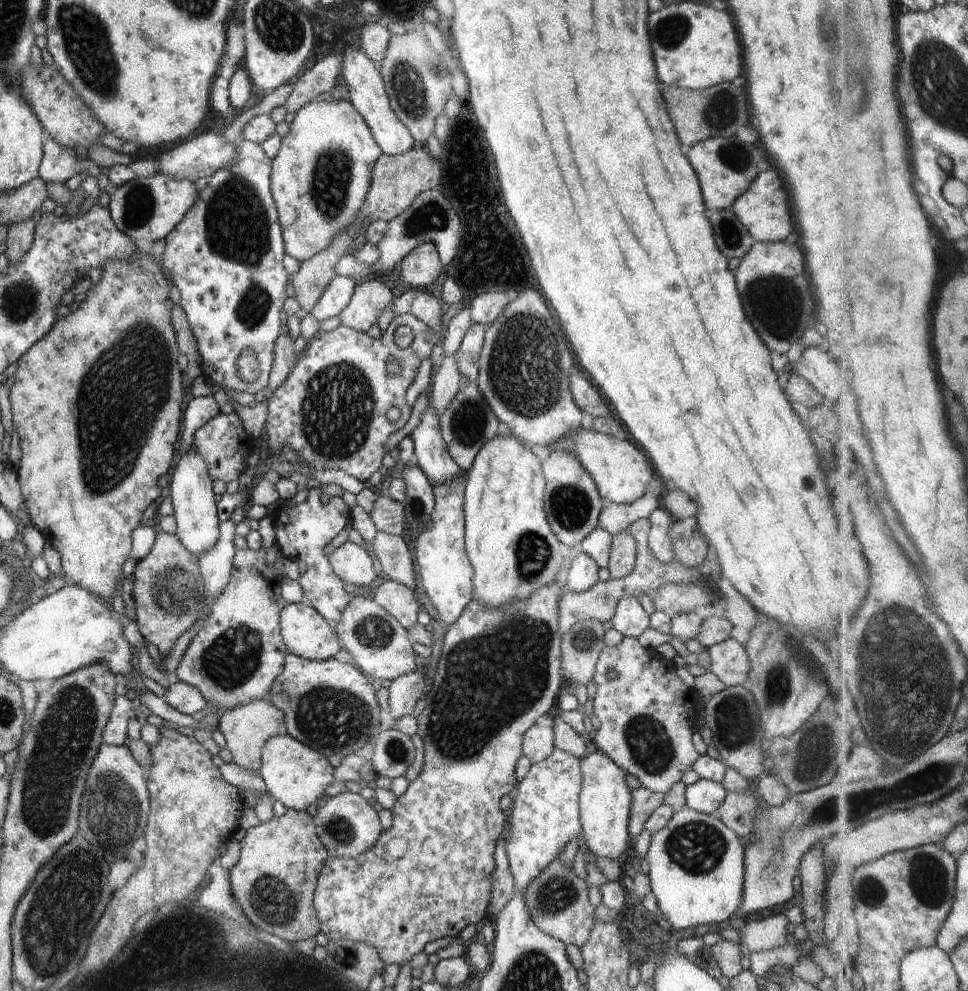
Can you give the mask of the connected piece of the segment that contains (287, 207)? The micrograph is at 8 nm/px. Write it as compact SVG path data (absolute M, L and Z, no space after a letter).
M312 101L295 113L288 134L281 138L278 154L271 159L271 193L278 211L285 254L301 263L323 251L336 234L351 227L367 197L374 163L383 152L364 117L349 102Z

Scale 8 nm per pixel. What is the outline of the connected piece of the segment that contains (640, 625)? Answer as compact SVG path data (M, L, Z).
M623 598L618 601L615 615L612 617L612 626L623 637L637 639L648 630L649 615L637 598Z

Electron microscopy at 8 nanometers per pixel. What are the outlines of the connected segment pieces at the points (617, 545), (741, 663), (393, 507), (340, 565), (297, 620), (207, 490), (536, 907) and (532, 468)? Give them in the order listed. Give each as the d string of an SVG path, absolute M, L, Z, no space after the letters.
M626 532L613 535L608 561L612 579L621 579L632 572L636 558L635 540Z
M730 638L724 642L712 645L708 652L712 661L711 672L726 687L737 687L746 682L751 666L744 646L738 641Z
M382 494L378 496L369 515L378 531L391 535L401 535L404 532L403 506L390 497Z
M346 541L329 554L330 564L338 576L346 583L368 586L376 578L374 562L362 545Z
M308 602L288 603L280 611L281 635L288 652L311 661L334 659L342 646L332 623L327 620Z
M188 449L178 460L172 472L171 501L174 507L174 518L177 522L176 536L193 555L198 558L215 545L219 535L219 516L217 504L212 491L212 479L205 460L194 449Z
M558 856L528 883L523 892L524 904L540 930L565 945L581 947L588 942L592 928L597 923L595 907L588 901L587 888L587 882L578 877L573 868L564 865Z
M496 435L478 451L472 468L467 471L463 504L465 516L465 547L475 572L473 578L473 599L478 599L481 603L485 604L485 607L498 608L502 605L513 603L516 599L527 599L532 593L539 591L541 586L551 583L560 570L569 566L570 560L573 557L574 550L564 546L560 540L556 538L556 535L552 532L552 529L548 524L543 501L546 481L541 463L541 458L537 457L529 448L526 448L523 443L513 435Z

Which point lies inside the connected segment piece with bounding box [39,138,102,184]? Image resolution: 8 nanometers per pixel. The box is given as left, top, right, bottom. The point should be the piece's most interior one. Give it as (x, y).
(58, 164)

